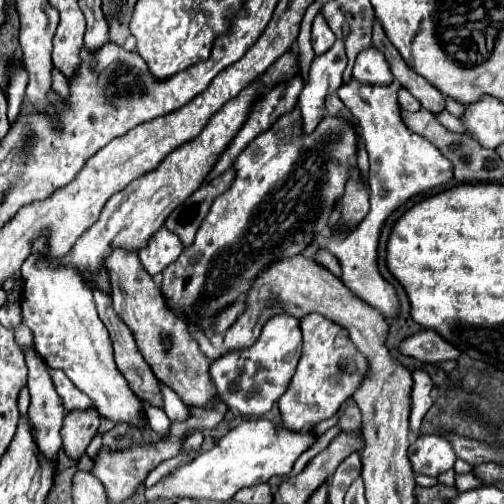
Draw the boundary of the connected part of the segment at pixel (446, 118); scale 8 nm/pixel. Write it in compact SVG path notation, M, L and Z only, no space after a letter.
M442 111L442 113L436 115L436 117L438 117L438 121L440 121L448 131L454 131L454 133L466 133L466 127L462 125L462 121L456 119L456 117L452 117L450 113Z

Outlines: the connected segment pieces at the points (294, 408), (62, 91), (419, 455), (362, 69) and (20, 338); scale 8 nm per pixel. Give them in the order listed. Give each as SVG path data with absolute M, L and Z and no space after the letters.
M304 315L300 319L300 329L302 355L286 393L278 399L282 423L292 431L312 427L332 417L340 405L354 395L358 383L362 383L362 375L366 375L366 359L362 359L354 343L350 343L346 329L322 315Z
M54 69L52 71L52 89L58 91L58 95L62 95L62 99L66 99L66 87L68 87L66 77L58 69Z
M420 435L408 449L414 473L436 477L454 467L456 455L440 435Z
M368 47L358 53L354 63L354 77L360 83L378 83L378 85L392 83L390 67L376 47Z
M16 325L16 327L12 327L12 331L14 331L14 335L16 335L16 343L24 349L26 345L28 347L32 347L32 331L26 327L26 325Z

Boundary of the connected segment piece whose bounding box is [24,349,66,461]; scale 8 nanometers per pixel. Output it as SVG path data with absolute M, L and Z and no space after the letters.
M24 349L24 359L26 359L26 367L28 367L28 391L30 391L30 407L28 407L28 417L32 421L32 425L36 427L36 437L38 437L38 449L42 451L42 455L46 455L48 459L58 459L58 451L60 451L60 429L62 429L62 419L66 415L64 405L62 405L62 397L56 393L52 377L48 373L48 367L42 363L42 359L32 351L32 349Z

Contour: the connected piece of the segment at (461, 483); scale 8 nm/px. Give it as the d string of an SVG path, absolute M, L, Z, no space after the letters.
M470 471L470 473L464 473L464 475L456 473L454 487L456 487L456 491L464 493L464 491L470 491L470 489L480 489L480 487L484 487L484 483Z

